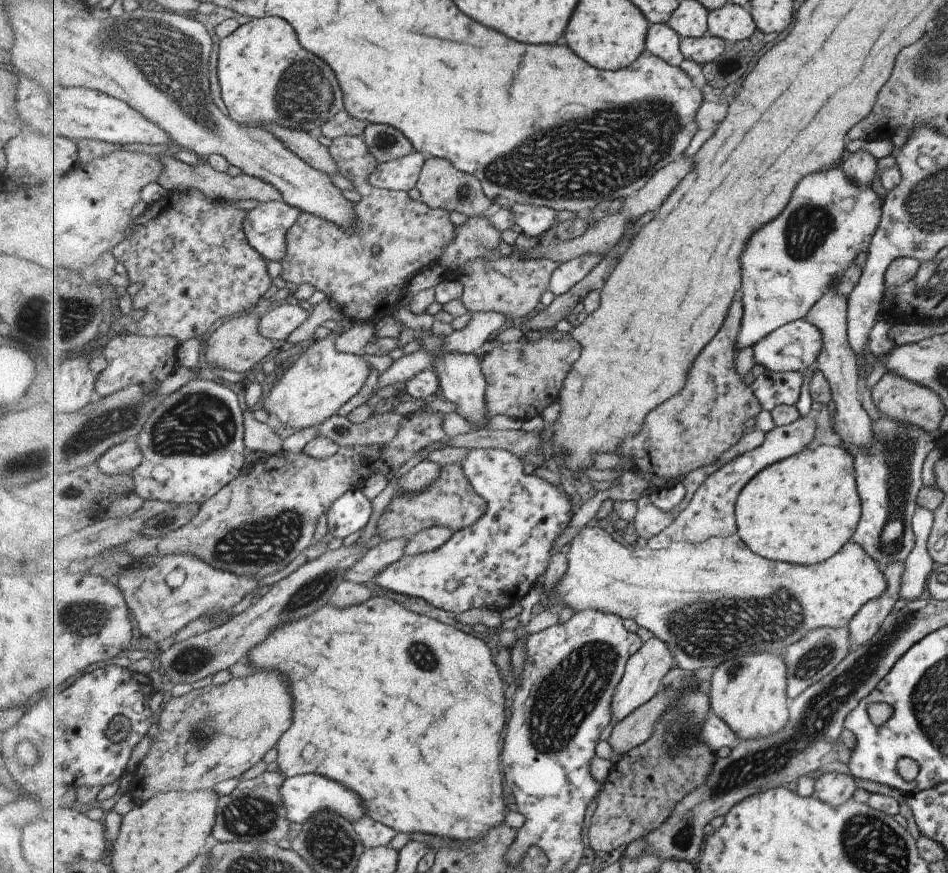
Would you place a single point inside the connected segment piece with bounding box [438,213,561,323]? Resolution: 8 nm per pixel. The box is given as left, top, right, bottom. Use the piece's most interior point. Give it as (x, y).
(494, 279)

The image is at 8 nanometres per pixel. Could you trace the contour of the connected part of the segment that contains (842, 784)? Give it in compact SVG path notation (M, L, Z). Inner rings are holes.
M831 771L815 779L812 796L829 806L839 806L851 798L855 789L851 775Z

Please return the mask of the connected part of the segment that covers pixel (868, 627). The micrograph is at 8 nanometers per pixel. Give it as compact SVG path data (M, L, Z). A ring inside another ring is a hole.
M897 560L897 562L889 562L884 564L887 566L883 570L883 578L885 579L885 590L881 596L873 598L858 609L858 612L851 618L848 623L849 638L851 638L850 650L859 648L861 644L869 642L869 638L877 632L879 624L883 622L883 618L893 608L895 600L899 598L899 578L903 574L904 560Z

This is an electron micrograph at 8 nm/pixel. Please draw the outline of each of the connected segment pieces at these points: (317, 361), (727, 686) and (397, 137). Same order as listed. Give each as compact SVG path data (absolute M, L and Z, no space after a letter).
M335 330L318 342L312 341L309 349L299 356L268 396L263 398L263 408L267 414L273 414L277 418L279 426L293 428L296 432L311 426L318 427L329 418L333 418L343 404L363 390L372 364L362 355L354 356L339 352L335 348L335 333L337 336L340 334Z
M759 652L759 654L747 654L747 656L743 654L719 664L714 669L710 682L710 704L713 714L727 722L741 740L755 740L755 738L759 740L787 728L791 702L787 688L789 688L789 670L787 670L783 653Z
M371 124L371 126L367 126L362 137L371 150L371 154L380 163L399 160L399 158L413 153L413 146L411 146L409 138L391 126Z

